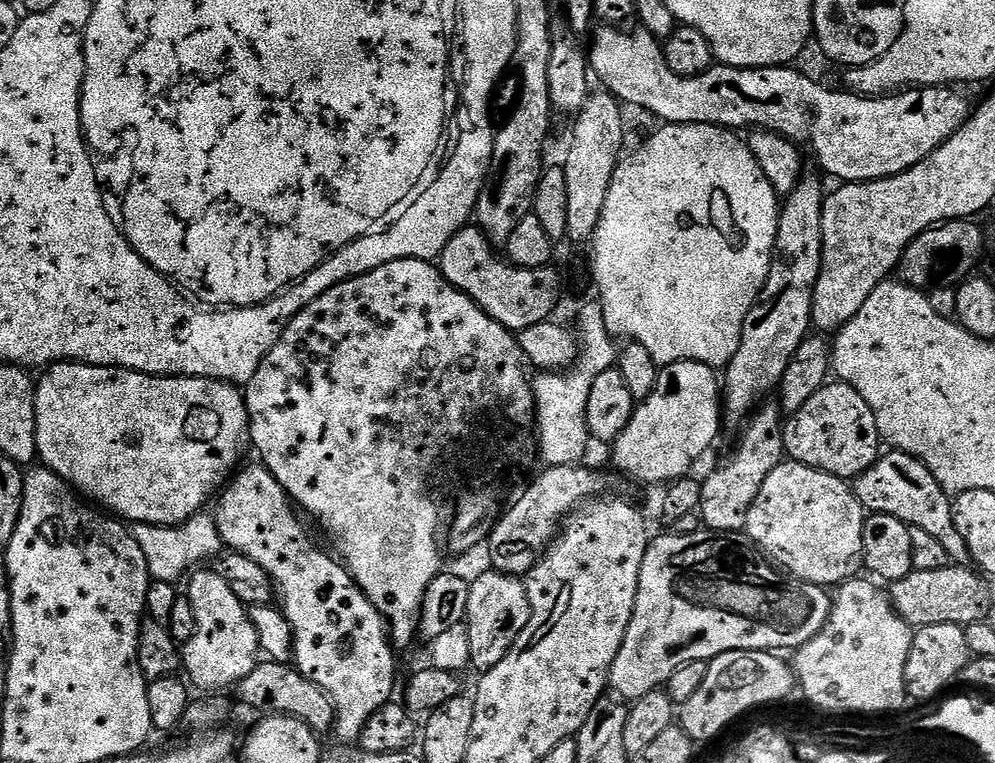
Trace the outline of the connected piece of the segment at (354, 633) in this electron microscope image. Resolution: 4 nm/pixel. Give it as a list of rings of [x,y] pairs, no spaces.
[[[257,466],[257,468],[248,468],[245,472],[243,472],[243,470],[237,471],[235,475],[231,477],[227,487],[219,493],[215,504],[216,512],[214,511],[214,519],[223,547],[233,552],[239,552],[241,556],[249,556],[254,562],[258,562],[258,566],[262,566],[262,570],[266,570],[266,574],[272,579],[272,587],[275,595],[278,597],[278,600],[281,600],[279,603],[282,605],[284,617],[288,619],[290,626],[292,627],[291,663],[294,665],[297,672],[304,675],[311,684],[317,684],[318,687],[331,698],[332,704],[336,708],[334,736],[337,736],[344,744],[355,745],[362,734],[362,726],[366,726],[366,722],[370,722],[372,715],[374,715],[382,706],[386,706],[390,703],[393,699],[392,691],[396,688],[395,654],[397,655],[397,653],[394,651],[394,645],[390,639],[390,629],[387,620],[385,620],[383,614],[368,601],[366,594],[358,585],[356,585],[355,580],[353,580],[351,574],[348,573],[348,569],[344,567],[343,563],[341,563],[339,559],[333,558],[331,555],[328,557],[327,554],[324,553],[310,537],[308,537],[307,530],[300,525],[299,518],[292,513],[293,505],[290,503],[288,493],[285,492],[283,486],[268,473],[267,468]]]

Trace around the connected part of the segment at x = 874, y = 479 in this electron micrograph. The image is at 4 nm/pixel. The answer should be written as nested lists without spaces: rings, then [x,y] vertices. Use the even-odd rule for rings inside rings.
[[[899,450],[885,451],[880,459],[874,462],[874,466],[870,466],[870,470],[856,477],[854,491],[861,506],[869,513],[890,514],[909,528],[926,530],[926,534],[931,534],[943,546],[953,565],[972,564],[966,538],[962,538],[962,534],[958,534],[958,526],[954,526],[949,493],[936,481],[923,460],[917,460],[916,457]]]

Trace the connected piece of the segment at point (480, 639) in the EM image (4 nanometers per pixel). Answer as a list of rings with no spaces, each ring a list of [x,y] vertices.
[[[487,570],[475,581],[474,579],[468,585],[468,605],[464,611],[468,633],[470,634],[470,658],[471,667],[477,668],[477,673],[483,674],[489,672],[514,646],[514,642],[522,634],[522,630],[530,622],[532,613],[532,603],[528,597],[527,583],[521,577],[510,576],[507,572],[498,572]]]

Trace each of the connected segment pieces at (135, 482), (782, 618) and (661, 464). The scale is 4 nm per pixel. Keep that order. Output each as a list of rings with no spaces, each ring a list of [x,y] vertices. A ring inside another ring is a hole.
[[[75,362],[54,363],[44,373],[44,377],[36,380],[36,454],[39,463],[51,472],[58,473],[73,489],[80,491],[81,488],[85,492],[83,495],[89,501],[97,500],[92,502],[101,509],[132,524],[175,528],[176,525],[184,524],[190,517],[197,515],[203,509],[200,507],[208,499],[211,501],[237,471],[240,447],[246,444],[246,437],[249,435],[248,407],[244,401],[244,393],[237,385],[222,380],[207,380],[201,376],[151,376],[145,372],[131,372],[128,368],[97,368],[92,364]]]
[[[709,530],[685,536],[667,535],[657,540],[655,537],[642,558],[634,614],[630,618],[626,638],[622,638],[622,646],[608,670],[611,691],[616,691],[615,695],[621,701],[631,702],[663,689],[674,670],[695,660],[707,662],[718,654],[734,650],[776,652],[784,650],[780,648],[801,648],[819,634],[828,621],[832,596],[818,584],[805,584],[803,580],[789,578],[779,571],[768,576],[767,570],[760,568],[761,557],[747,535]]]
[[[683,360],[657,371],[655,386],[634,409],[622,434],[611,443],[615,466],[646,484],[669,484],[687,475],[710,448],[722,425],[720,380],[708,364]]]

